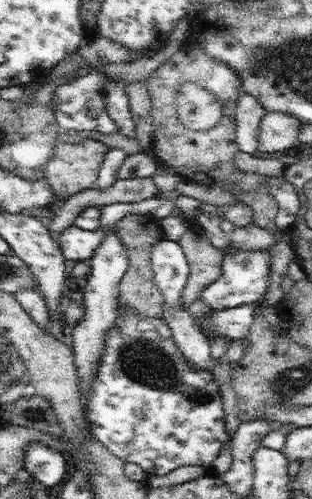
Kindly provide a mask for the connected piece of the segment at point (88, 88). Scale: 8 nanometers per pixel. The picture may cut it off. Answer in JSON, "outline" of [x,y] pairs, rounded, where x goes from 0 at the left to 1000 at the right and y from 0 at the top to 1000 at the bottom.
{"outline":[[[295,136],[292,142],[228,164],[186,170],[170,184],[170,206],[176,206],[176,236],[196,263],[237,259],[256,263],[308,263],[308,267],[356,269],[381,267],[381,255],[359,242],[343,224],[343,198],[330,174],[343,166],[333,142]]]}

